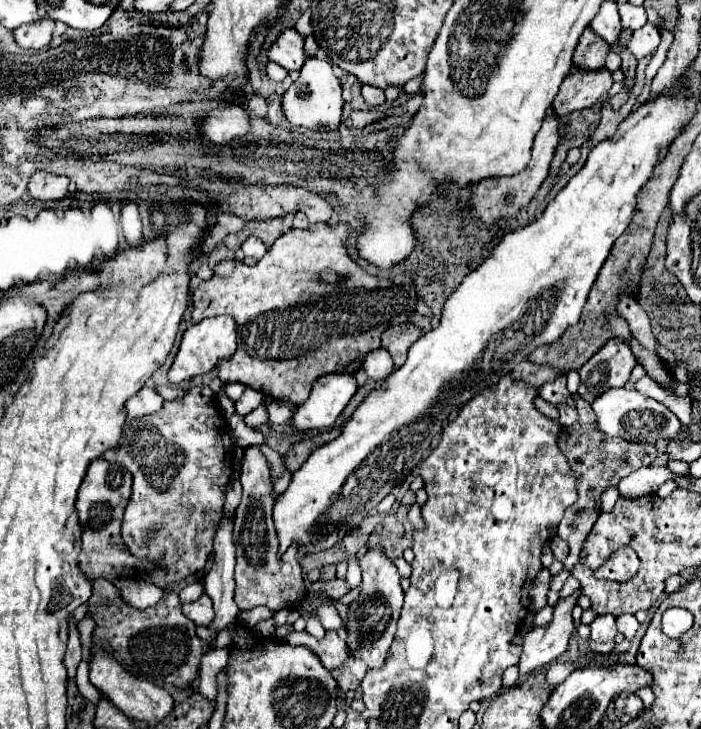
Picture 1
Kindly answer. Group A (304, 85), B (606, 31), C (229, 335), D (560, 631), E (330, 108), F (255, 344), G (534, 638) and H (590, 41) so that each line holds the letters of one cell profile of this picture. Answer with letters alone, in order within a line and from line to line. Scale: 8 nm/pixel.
A E
B
C
D G
F
H

